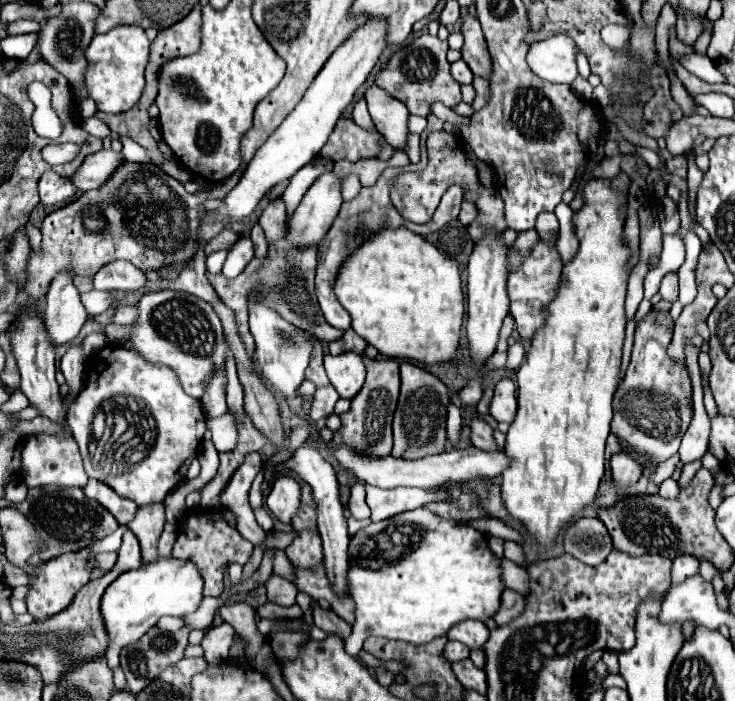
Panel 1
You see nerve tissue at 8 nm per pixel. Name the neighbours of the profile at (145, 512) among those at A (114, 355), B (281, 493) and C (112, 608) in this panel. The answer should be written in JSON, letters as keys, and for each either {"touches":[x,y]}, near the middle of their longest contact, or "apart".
{"A":{"touches":[150,503]},"B":"apart","C":{"touches":[151,562]}}

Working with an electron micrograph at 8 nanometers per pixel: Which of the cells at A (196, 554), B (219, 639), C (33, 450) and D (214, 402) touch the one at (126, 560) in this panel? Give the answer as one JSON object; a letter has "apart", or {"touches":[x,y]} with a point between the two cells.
{"A":"apart","B":"apart","C":"apart","D":"apart"}

